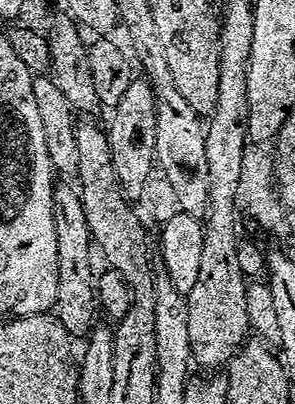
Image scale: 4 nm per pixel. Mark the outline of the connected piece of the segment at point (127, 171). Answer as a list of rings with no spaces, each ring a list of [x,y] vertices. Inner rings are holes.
[[[142,76],[133,77],[122,100],[116,103],[112,122],[106,128],[115,176],[121,184],[121,189],[132,198],[140,194],[142,184],[146,182],[156,160],[156,97],[149,79]]]

